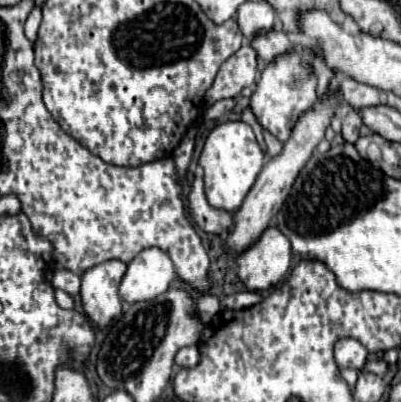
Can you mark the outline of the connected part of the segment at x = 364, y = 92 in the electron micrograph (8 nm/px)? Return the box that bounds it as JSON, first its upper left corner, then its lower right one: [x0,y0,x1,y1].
[340,77,380,109]

